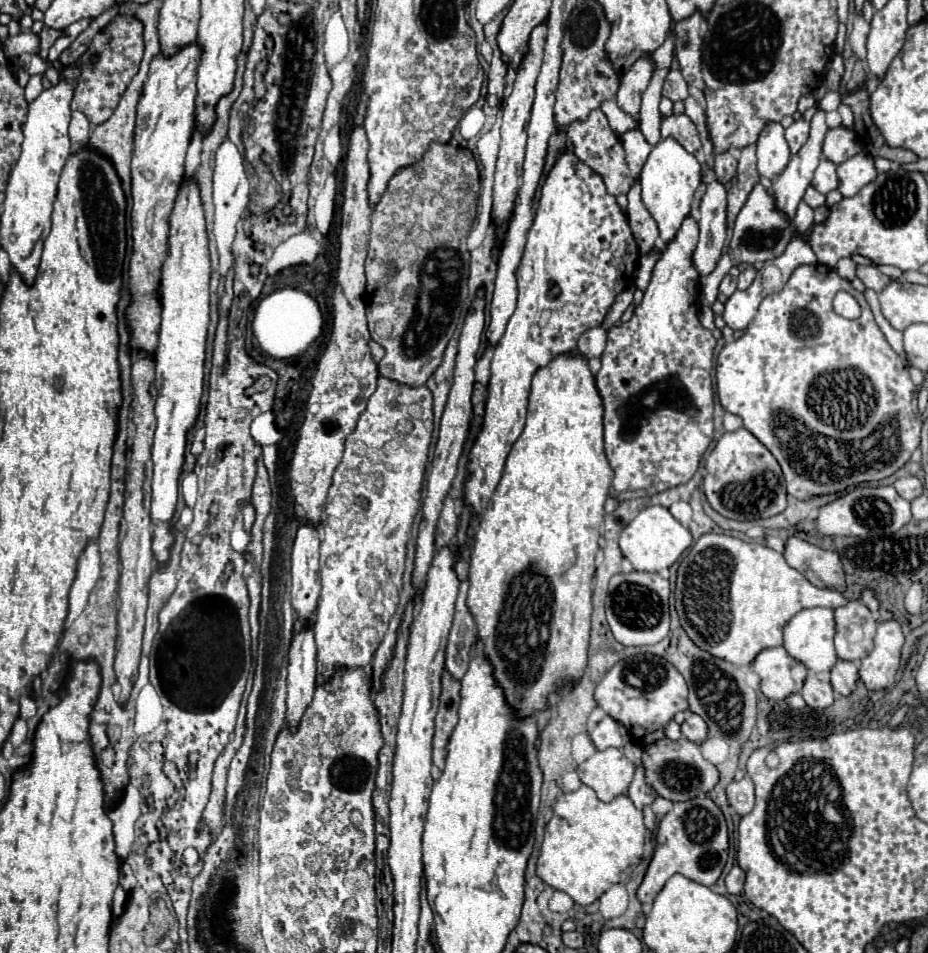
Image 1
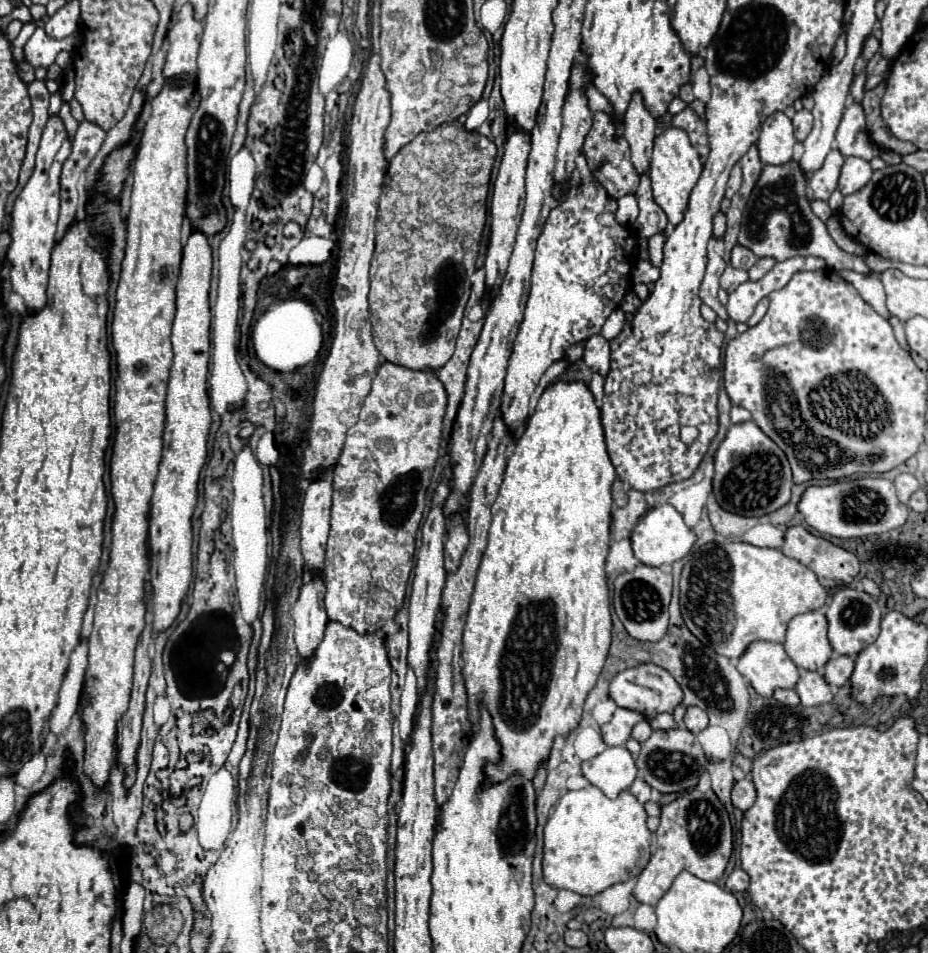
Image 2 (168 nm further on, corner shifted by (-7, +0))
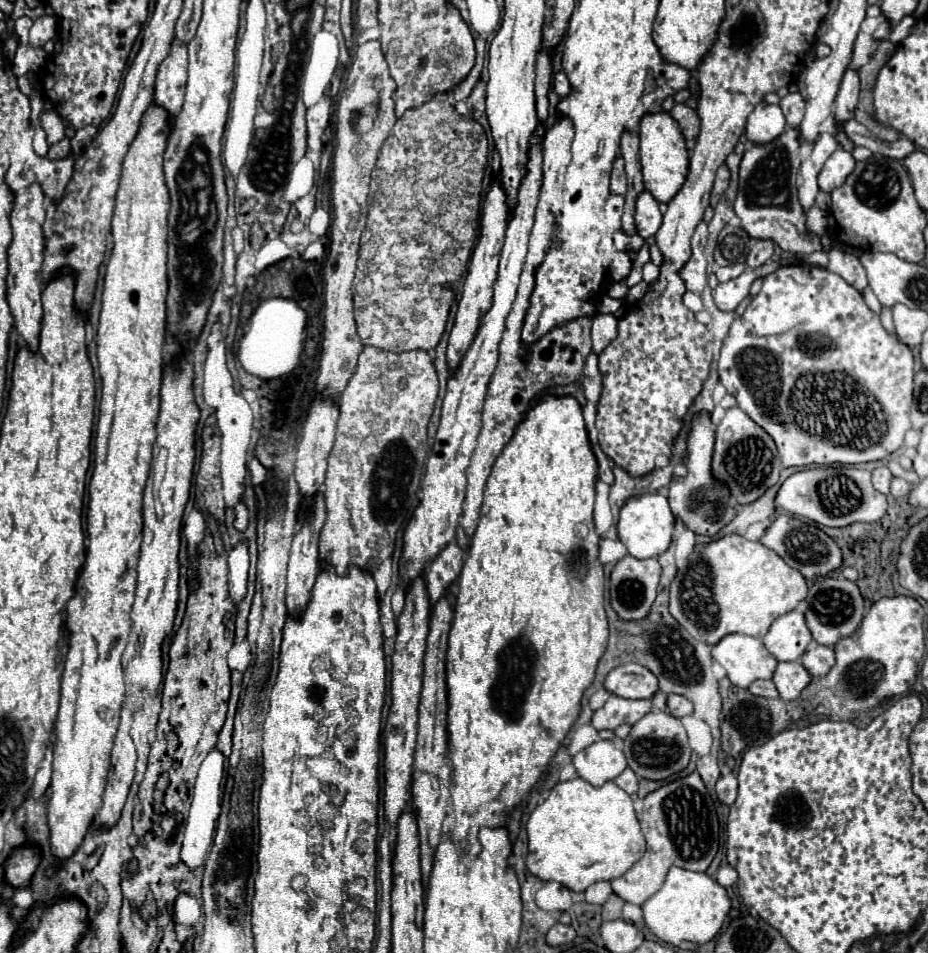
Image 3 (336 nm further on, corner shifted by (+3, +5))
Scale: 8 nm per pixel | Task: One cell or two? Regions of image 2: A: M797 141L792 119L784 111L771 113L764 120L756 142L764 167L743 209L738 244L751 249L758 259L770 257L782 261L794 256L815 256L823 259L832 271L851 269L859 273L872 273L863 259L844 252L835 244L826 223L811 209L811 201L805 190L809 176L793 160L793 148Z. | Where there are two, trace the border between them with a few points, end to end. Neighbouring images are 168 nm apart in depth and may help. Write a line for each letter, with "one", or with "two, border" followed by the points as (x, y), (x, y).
A: two, border (792, 159), (788, 159), (783, 163), (767, 163), (764, 165)

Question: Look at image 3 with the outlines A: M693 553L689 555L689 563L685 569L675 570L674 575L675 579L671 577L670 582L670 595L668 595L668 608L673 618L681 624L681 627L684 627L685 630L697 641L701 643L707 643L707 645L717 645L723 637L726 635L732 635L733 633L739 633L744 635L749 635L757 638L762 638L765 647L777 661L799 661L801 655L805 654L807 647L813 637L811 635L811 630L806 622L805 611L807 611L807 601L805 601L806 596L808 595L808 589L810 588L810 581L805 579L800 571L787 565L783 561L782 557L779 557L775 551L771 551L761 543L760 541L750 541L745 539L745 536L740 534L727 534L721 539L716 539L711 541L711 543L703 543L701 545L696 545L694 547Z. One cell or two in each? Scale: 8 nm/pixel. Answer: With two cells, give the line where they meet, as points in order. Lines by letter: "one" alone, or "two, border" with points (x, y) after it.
A: two, border (804, 615), (799, 610), (789, 610), (781, 614), (770, 625), (762, 638)

